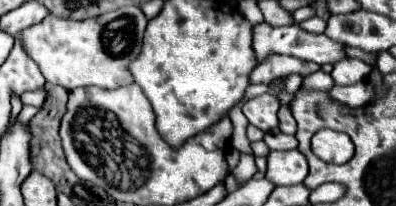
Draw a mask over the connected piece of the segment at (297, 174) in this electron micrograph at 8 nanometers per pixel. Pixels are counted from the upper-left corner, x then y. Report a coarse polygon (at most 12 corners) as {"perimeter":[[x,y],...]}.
{"perimeter":[[299,150],[271,152],[265,178],[301,184],[309,172]]}

